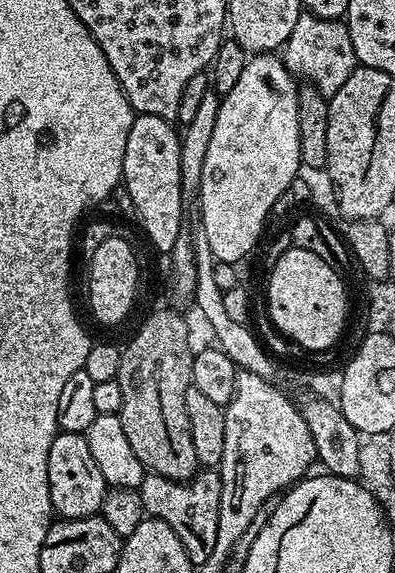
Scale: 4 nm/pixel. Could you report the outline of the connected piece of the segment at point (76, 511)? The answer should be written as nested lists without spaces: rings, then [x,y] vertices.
[[[58,431],[47,454],[47,486],[51,494],[51,506],[60,519],[78,520],[100,513],[107,485],[103,474],[99,474],[99,466],[95,466],[85,433]]]

